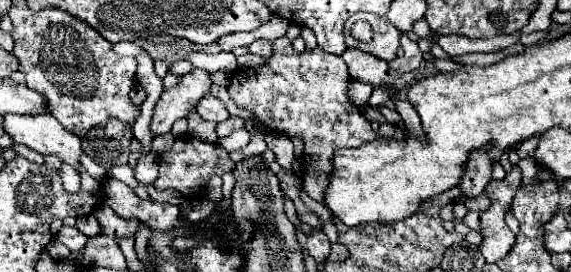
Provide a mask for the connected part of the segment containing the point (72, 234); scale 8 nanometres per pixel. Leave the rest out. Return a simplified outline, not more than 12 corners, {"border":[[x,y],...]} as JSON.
{"border":[[61,226],[57,236],[71,252],[85,248],[87,236],[77,228]]}

